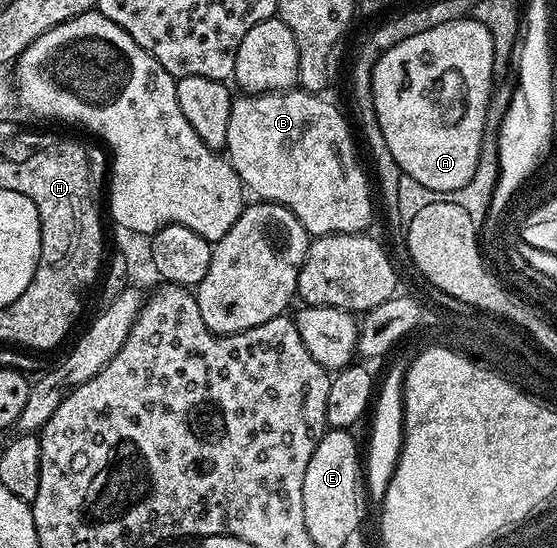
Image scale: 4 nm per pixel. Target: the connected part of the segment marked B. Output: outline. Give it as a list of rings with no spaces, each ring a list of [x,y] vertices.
[[[300,88],[267,94],[242,93],[234,97],[224,153],[239,176],[242,187],[250,195],[266,202],[283,204],[295,212],[299,224],[303,224],[310,236],[359,234],[370,229],[369,221],[373,218],[369,182],[357,163],[357,154],[353,151],[353,134],[344,116],[321,97],[325,96]]]

